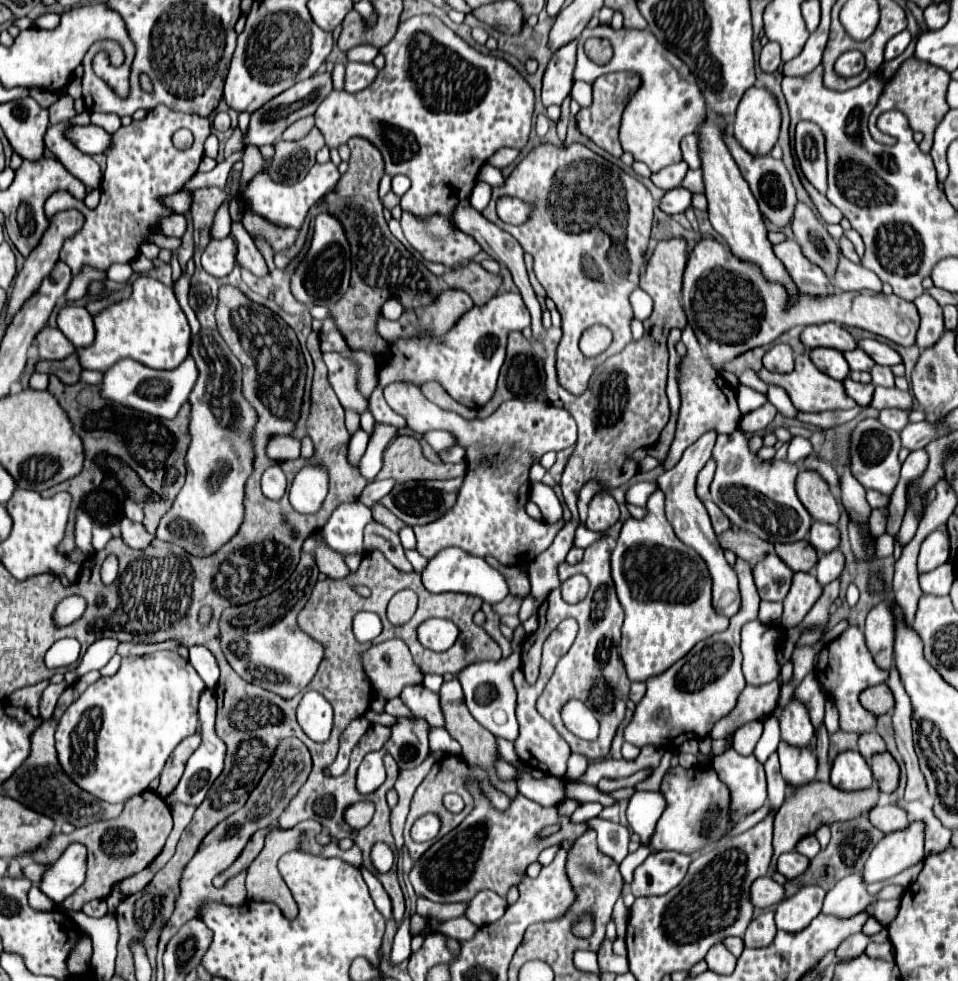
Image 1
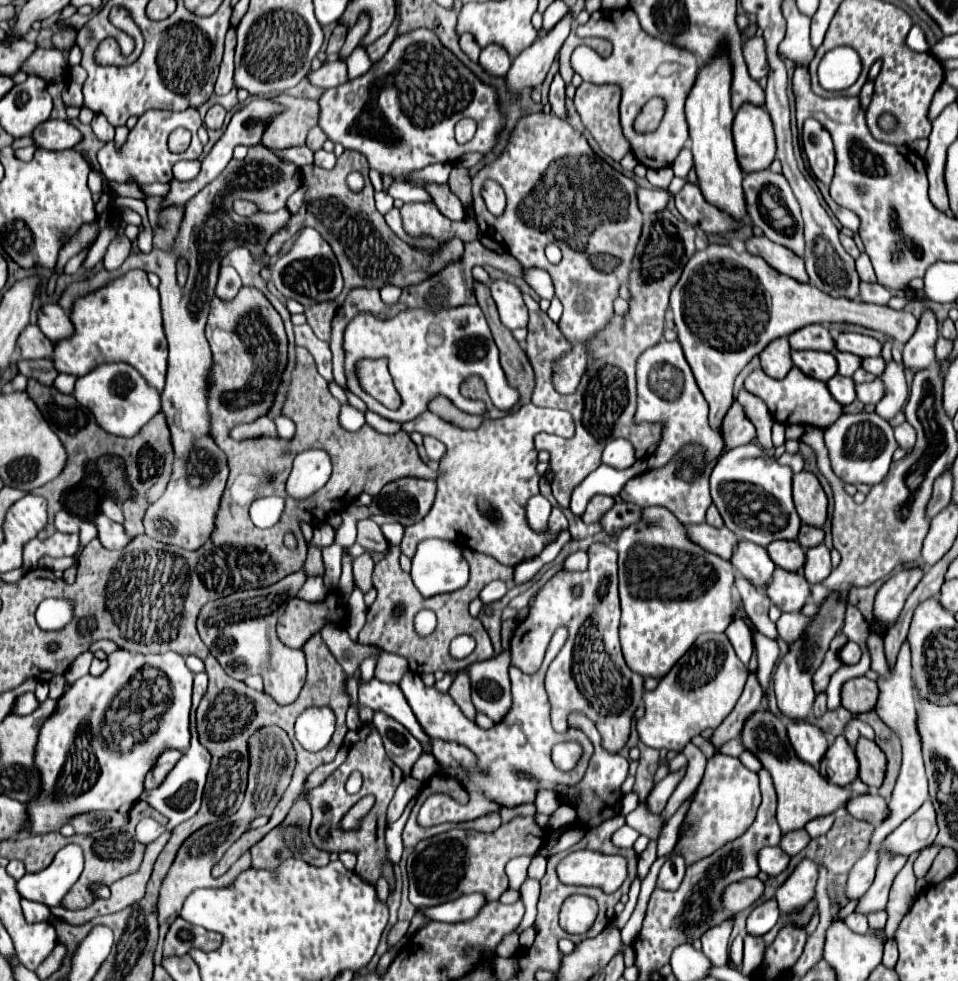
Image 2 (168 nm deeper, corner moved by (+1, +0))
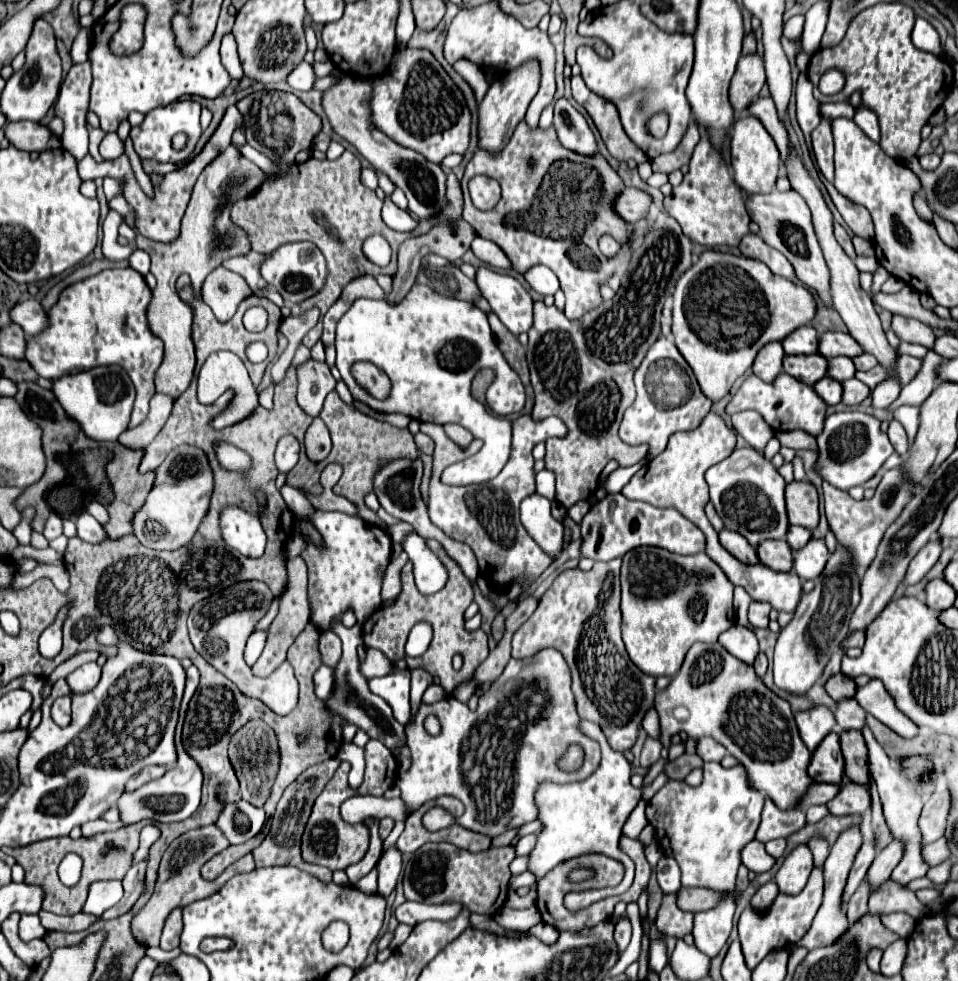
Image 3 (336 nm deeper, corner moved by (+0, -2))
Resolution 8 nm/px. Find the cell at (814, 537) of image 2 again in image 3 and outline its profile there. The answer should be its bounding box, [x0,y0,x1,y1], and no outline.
[787,526,811,552]

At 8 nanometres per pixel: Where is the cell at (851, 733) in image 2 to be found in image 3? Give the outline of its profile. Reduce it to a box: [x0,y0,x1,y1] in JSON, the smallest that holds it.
[835,700,865,730]

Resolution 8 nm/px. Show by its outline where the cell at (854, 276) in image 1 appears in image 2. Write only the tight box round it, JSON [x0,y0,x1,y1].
[860,282,892,304]

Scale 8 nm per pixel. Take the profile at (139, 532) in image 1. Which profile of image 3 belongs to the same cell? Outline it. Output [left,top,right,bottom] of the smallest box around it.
[75,512,109,544]

